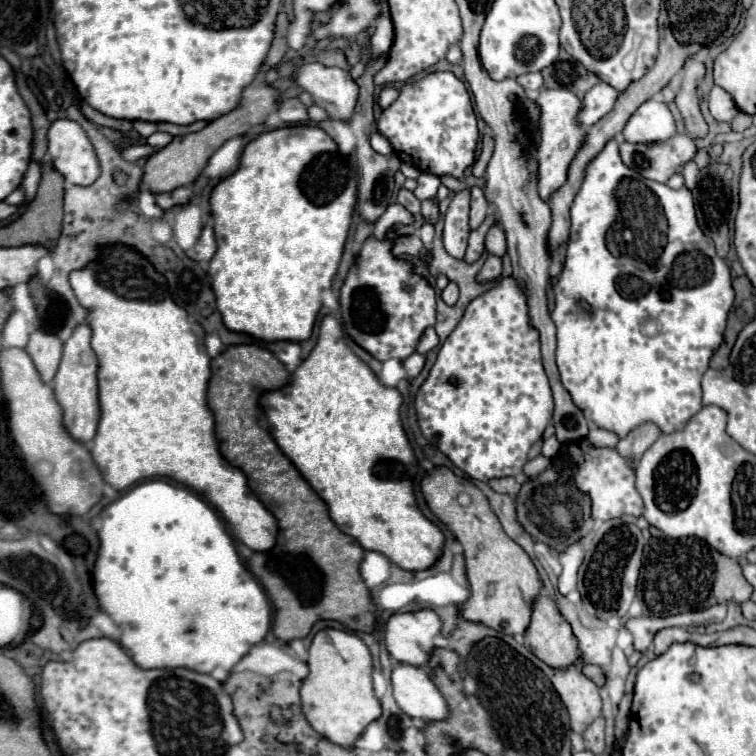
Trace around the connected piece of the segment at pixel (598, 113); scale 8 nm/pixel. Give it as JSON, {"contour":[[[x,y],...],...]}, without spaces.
{"contour":[[[599,82],[597,86],[593,86],[583,98],[583,112],[579,114],[581,124],[593,126],[595,122],[599,122],[607,112],[611,112],[617,96],[619,92],[613,90],[613,86],[609,86],[607,82]]]}

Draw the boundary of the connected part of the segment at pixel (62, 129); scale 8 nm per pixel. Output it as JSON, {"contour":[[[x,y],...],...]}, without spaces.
{"contour":[[[67,118],[55,120],[47,132],[47,140],[53,166],[69,184],[89,186],[97,180],[97,156],[93,154],[93,146],[89,146],[89,138],[85,138],[85,130],[77,122]]]}

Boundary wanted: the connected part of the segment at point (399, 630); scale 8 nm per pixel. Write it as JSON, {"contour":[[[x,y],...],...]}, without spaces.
{"contour":[[[433,610],[395,614],[385,626],[385,646],[399,664],[425,666],[439,634],[441,620]]]}

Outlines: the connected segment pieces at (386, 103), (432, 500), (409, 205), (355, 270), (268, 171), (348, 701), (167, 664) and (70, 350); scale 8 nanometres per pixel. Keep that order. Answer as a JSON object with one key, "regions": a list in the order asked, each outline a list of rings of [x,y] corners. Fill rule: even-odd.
{"regions":[[[[383,88],[383,90],[379,92],[379,100],[377,100],[379,108],[381,108],[381,110],[389,108],[389,106],[397,100],[397,96],[399,96],[399,92],[397,92],[395,88]]],[[[437,468],[421,482],[421,490],[423,484],[425,500],[431,512],[457,536],[465,550],[471,598],[463,604],[461,616],[469,622],[485,624],[503,634],[525,634],[525,626],[529,626],[529,606],[533,606],[533,598],[537,598],[543,588],[543,582],[531,558],[501,530],[501,524],[493,514],[489,500],[473,482],[455,476],[449,468]],[[461,492],[467,492],[471,496],[469,506],[461,506],[457,502],[457,496]]],[[[405,188],[399,190],[397,202],[399,202],[401,206],[405,206],[411,214],[419,214],[419,210],[421,210],[421,202],[413,196],[413,192],[409,192],[409,190],[405,190]]],[[[369,236],[349,268],[347,280],[341,288],[345,332],[379,362],[389,358],[409,358],[417,350],[423,332],[429,326],[435,326],[437,320],[435,290],[425,276],[413,270],[409,260],[401,260],[391,252],[393,246],[395,238],[385,236],[377,240]]],[[[319,126],[277,128],[277,130],[261,134],[259,138],[255,138],[253,142],[249,142],[245,146],[245,150],[241,154],[239,168],[231,176],[223,178],[213,188],[209,202],[211,202],[213,230],[215,230],[215,238],[217,238],[217,252],[209,262],[209,276],[211,276],[211,288],[213,288],[215,298],[217,298],[217,308],[223,316],[223,324],[231,332],[243,332],[243,334],[249,334],[249,336],[263,340],[263,342],[279,342],[279,340],[303,342],[303,340],[307,340],[313,332],[313,324],[315,324],[317,314],[321,310],[321,294],[331,288],[337,266],[341,262],[341,254],[343,254],[343,246],[347,240],[353,208],[357,202],[357,174],[355,174],[349,158],[343,154],[339,156],[337,144]]],[[[321,630],[309,648],[309,676],[301,686],[303,714],[311,728],[341,748],[355,748],[365,728],[381,718],[381,702],[373,694],[373,658],[361,638],[343,630]]],[[[161,480],[137,484],[135,488],[131,488],[127,494],[123,494],[117,502],[113,502],[111,506],[107,506],[101,512],[101,516],[99,516],[99,542],[101,542],[101,546],[99,546],[99,554],[97,554],[97,562],[95,562],[95,570],[93,570],[93,588],[95,588],[101,610],[105,614],[109,614],[115,624],[119,624],[123,628],[121,644],[123,644],[123,648],[127,648],[131,652],[133,662],[139,664],[141,668],[189,668],[189,670],[203,672],[203,674],[211,672],[217,666],[229,670],[249,652],[251,646],[263,642],[265,634],[269,632],[271,606],[269,606],[269,600],[267,600],[263,588],[253,578],[253,574],[243,566],[243,562],[235,550],[233,538],[229,536],[225,522],[221,520],[217,510],[213,510],[193,490],[189,490],[185,486],[167,484]]],[[[79,324],[75,332],[69,336],[69,340],[63,344],[63,358],[59,364],[59,370],[53,378],[53,390],[55,396],[63,408],[63,418],[65,418],[65,428],[69,434],[81,442],[89,442],[95,436],[97,422],[101,416],[101,406],[99,406],[99,386],[97,386],[97,356],[93,348],[89,346],[91,340],[91,326],[89,324]]]]}

